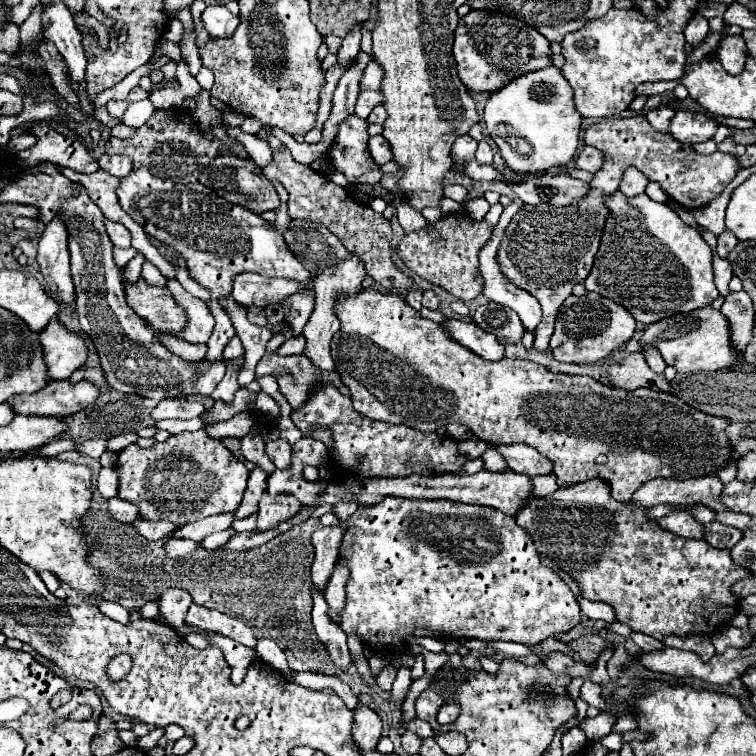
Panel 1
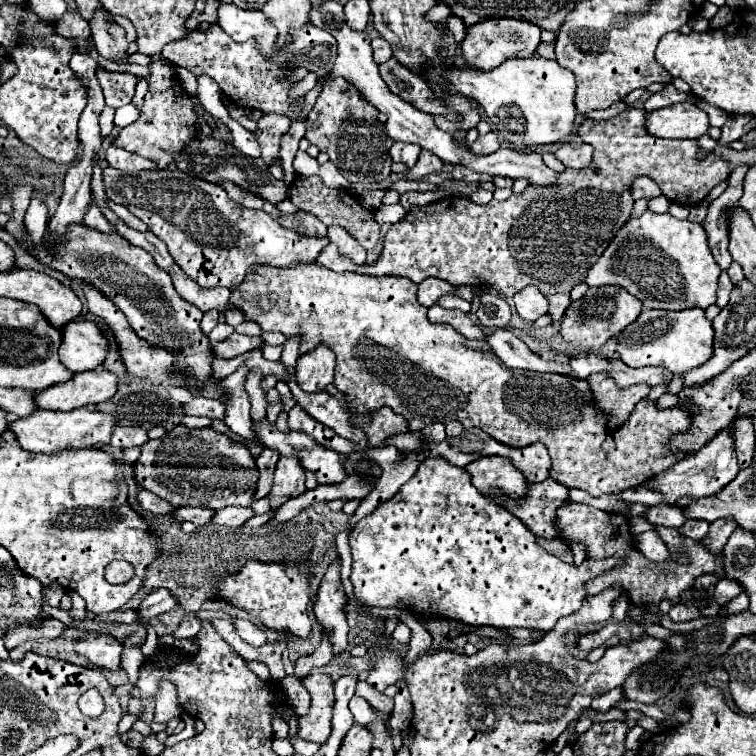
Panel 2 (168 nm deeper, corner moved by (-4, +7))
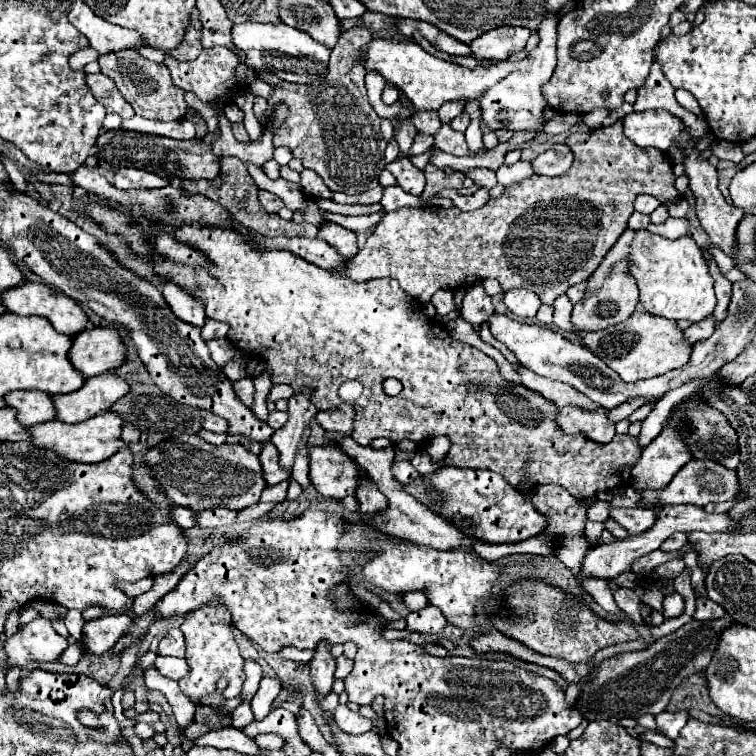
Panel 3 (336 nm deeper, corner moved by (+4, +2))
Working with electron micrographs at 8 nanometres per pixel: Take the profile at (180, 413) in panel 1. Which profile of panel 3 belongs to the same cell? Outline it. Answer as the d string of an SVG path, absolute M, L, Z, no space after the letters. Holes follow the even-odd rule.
M208 416L206 420L204 420L204 428L206 430L210 430L210 432L228 432L228 422L224 422L224 418L220 418L220 416Z

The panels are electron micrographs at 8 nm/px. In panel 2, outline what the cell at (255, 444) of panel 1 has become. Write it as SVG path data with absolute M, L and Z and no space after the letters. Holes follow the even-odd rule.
M241 365L234 375L228 375L228 377L224 377L224 381L218 383L220 391L224 393L222 403L226 405L224 421L242 439L260 443L260 437L256 437L256 431L252 429L254 423L250 419L250 401L248 401L246 389L244 389L246 373L248 373L248 368L246 365Z

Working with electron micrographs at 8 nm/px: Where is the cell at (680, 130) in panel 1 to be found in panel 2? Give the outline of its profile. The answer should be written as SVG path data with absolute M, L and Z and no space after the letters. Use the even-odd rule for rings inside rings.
M684 101L648 113L646 127L652 135L664 139L698 139L710 129L710 123L708 115L700 107Z

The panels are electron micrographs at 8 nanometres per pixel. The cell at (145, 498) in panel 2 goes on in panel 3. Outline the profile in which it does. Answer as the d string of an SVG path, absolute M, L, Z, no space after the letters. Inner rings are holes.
M174 506L172 508L172 518L182 526L182 528L192 528L192 526L196 526L196 514L192 512L192 510L188 510L188 508L180 508L180 506Z

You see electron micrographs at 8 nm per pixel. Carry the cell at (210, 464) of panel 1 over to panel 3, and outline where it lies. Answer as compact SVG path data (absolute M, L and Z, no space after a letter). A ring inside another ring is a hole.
M184 436L184 440L166 440L154 446L146 454L146 462L152 468L154 478L164 488L166 496L184 508L194 512L226 506L230 510L242 510L260 500L264 486L262 466L256 454L242 444L208 444L200 436Z

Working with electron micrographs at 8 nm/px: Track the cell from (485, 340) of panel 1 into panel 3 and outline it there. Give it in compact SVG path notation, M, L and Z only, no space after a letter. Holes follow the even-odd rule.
M524 366L520 368L518 374L522 378L522 384L528 390L538 392L540 396L550 400L558 408L564 408L564 406L576 406L576 408L582 408L582 410L598 410L600 408L600 404L592 402L590 398L586 398L584 394L580 394L578 390L574 390L572 386L568 386L564 382L556 382L556 380L538 376L532 370L526 370Z

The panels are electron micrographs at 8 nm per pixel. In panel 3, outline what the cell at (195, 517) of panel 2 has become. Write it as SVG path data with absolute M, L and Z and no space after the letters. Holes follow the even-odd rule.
M224 506L220 508L212 508L212 510L204 510L198 512L198 524L204 528L220 528L220 526L230 526L236 520L236 510L226 510Z

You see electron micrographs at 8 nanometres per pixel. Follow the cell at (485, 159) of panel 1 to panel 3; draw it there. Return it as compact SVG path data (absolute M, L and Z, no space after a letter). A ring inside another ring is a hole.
M444 124L436 134L434 134L434 146L442 152L454 154L454 156L470 156L464 134L452 130L448 124Z

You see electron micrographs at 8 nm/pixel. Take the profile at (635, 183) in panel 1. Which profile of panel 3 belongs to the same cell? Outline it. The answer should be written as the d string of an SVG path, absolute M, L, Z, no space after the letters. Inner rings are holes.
M648 194L638 196L638 198L636 198L636 202L634 202L636 212L642 212L642 214L650 214L650 212L652 212L652 210L656 210L658 206L660 206L660 202L658 202L656 198L648 196Z

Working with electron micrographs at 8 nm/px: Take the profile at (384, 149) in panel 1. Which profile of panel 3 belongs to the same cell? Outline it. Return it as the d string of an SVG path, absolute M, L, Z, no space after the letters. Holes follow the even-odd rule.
M404 158L404 160L396 160L396 162L388 164L386 168L396 176L398 186L400 186L404 192L414 194L414 196L420 196L420 194L422 194L424 184L426 184L426 180L424 180L424 172L418 170L408 158Z

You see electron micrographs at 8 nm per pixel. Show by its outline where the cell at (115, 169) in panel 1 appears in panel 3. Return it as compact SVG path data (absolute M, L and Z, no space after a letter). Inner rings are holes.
M120 168L114 176L114 186L118 190L130 190L130 188L164 188L168 186L170 180L150 174L146 170L136 170L136 168Z

